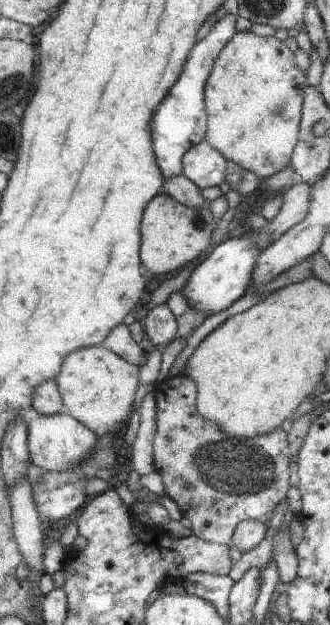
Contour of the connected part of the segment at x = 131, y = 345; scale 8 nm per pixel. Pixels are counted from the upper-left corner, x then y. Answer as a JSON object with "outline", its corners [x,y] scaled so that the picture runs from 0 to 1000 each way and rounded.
{"outline":[[[385,518],[355,523],[324,542],[318,552],[361,570],[379,571],[385,576],[400,578],[406,584],[424,587],[439,584],[452,566],[448,550],[415,547]]]}

